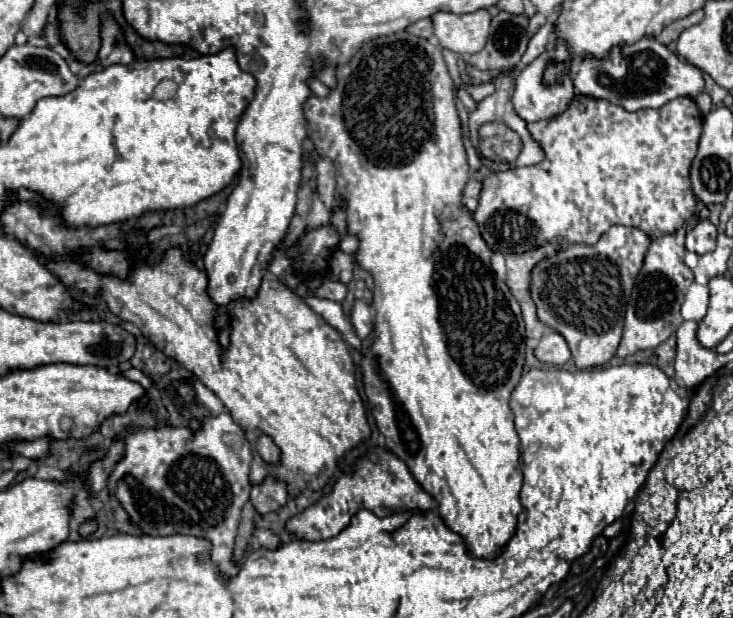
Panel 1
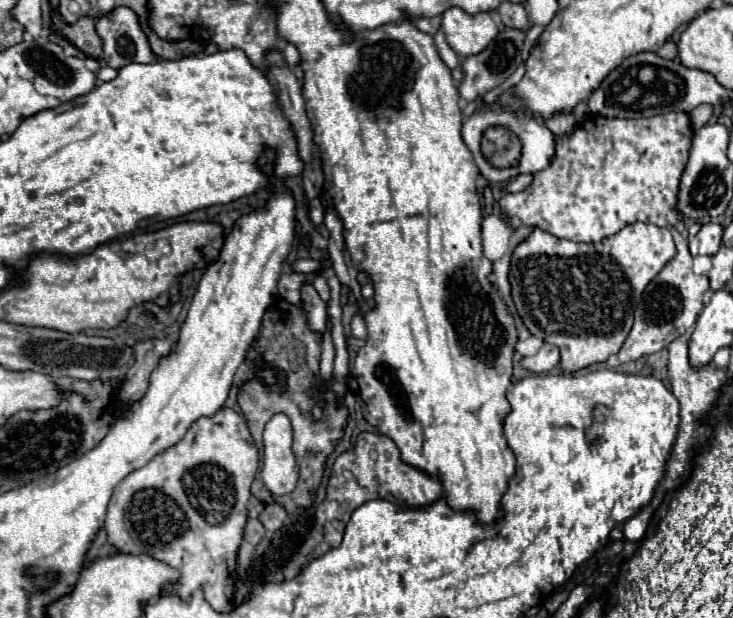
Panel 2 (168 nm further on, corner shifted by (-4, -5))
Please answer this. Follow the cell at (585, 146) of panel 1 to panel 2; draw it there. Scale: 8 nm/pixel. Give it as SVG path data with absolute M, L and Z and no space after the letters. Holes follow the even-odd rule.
M668 112L638 120L588 114L576 124L570 134L556 136L556 154L550 168L532 174L532 184L522 192L506 194L500 198L498 206L504 222L508 224L510 232L520 226L532 226L556 238L592 244L616 234L626 224L634 222L648 222L654 226L670 228L676 222L684 220L684 214L680 214L676 202L680 178L688 162L692 136L694 130L686 112Z

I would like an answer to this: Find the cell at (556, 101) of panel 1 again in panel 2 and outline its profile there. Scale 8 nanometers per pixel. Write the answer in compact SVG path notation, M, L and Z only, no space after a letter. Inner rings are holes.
M556 112L554 116L542 120L544 126L548 126L556 136L562 136L562 134L568 134L574 126L576 126L576 118L572 112Z

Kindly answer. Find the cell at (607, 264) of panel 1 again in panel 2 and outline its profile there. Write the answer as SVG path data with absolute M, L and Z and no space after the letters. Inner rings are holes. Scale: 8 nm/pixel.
M644 222L628 224L612 238L604 238L598 244L560 240L536 228L530 238L522 242L512 254L512 296L528 330L544 342L558 346L562 354L560 366L566 374L572 374L590 364L606 362L610 356L618 354L632 328L634 308L640 302L644 288L664 268L664 264L672 260L674 254L676 246L670 230Z

